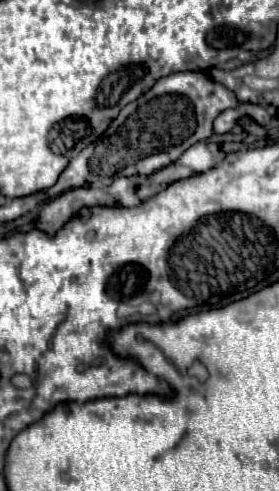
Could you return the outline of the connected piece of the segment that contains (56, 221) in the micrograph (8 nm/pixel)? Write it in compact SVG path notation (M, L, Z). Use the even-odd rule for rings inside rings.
M75 188L69 192L63 192L61 196L47 202L41 210L41 218L37 222L37 228L47 232L49 236L57 234L57 230L79 210L89 206L115 206L117 202L109 198L101 190L91 188Z

